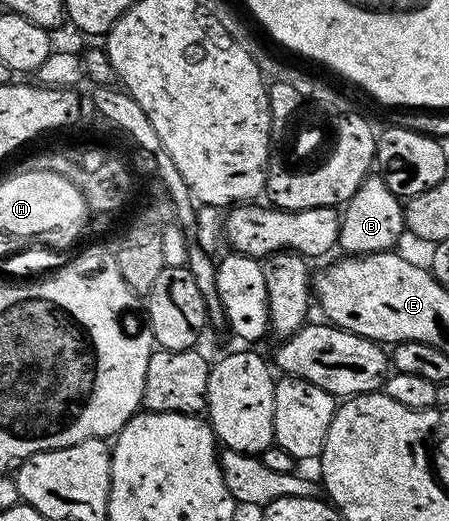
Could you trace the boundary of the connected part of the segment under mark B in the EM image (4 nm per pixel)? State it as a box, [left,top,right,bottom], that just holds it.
[338,173,405,257]

